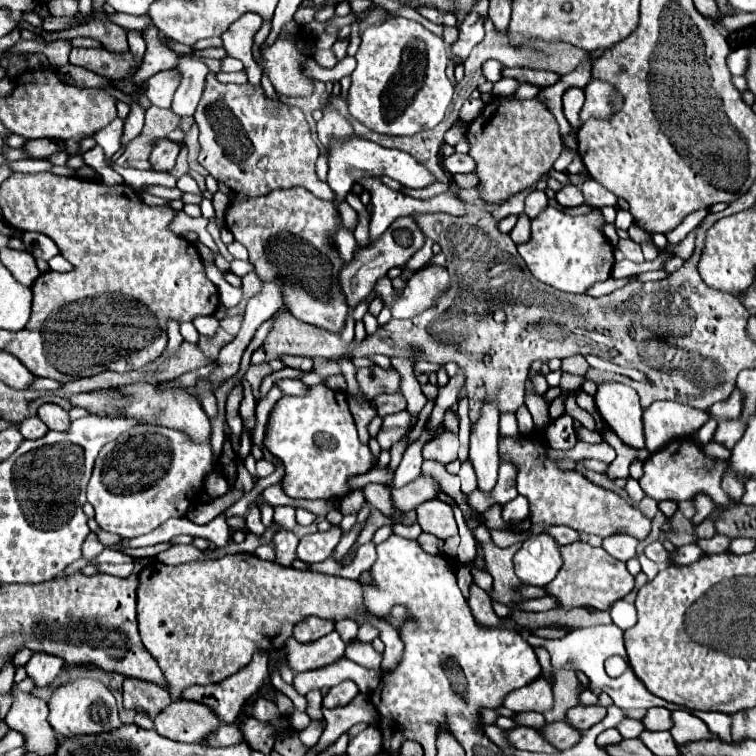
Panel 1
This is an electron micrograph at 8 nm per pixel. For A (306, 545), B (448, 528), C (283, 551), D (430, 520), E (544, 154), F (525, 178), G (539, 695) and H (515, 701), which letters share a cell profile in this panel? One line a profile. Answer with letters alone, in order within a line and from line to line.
A
B D
C
E F
G H

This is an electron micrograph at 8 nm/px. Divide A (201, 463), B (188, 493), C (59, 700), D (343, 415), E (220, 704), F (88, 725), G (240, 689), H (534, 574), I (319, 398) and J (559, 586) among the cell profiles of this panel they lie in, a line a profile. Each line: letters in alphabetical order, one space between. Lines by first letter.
A B
C F
D I
E G
H
J

